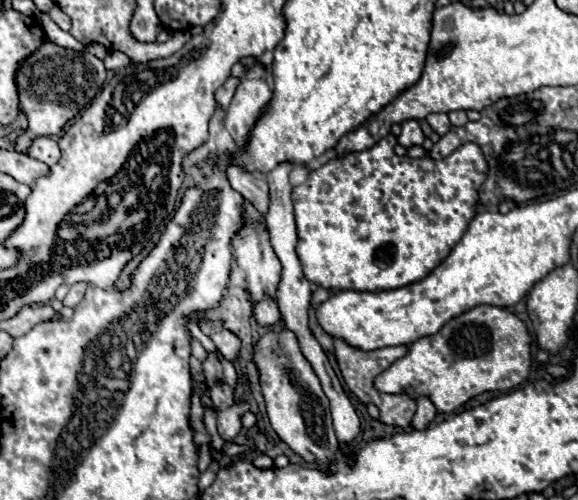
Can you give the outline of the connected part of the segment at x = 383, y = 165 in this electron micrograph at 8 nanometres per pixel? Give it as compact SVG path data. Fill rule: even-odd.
M390 133L388 137L384 137L382 141L378 141L374 147L370 147L366 151L352 151L348 155L328 161L320 169L310 171L308 183L292 189L294 215L296 215L296 225L298 225L296 253L300 257L300 263L302 263L302 269L304 269L304 275L308 281L318 283L326 289L334 289L334 291L340 291L340 289L354 289L354 291L398 289L408 283L416 283L416 281L424 279L424 275L428 275L428 271L432 271L432 267L436 267L436 263L440 263L440 259L448 257L448 251L452 251L452 247L460 241L460 235L464 235L464 231L468 229L468 223L472 221L472 217L476 215L476 209L478 209L478 189L486 181L486 175L488 175L488 163L484 159L480 147L476 143L466 143L460 149L456 149L450 157L446 157L446 163L444 163L444 161L432 159L430 155L426 155L422 159L412 159L408 155L398 157L394 153L394 145L396 145L394 135Z

